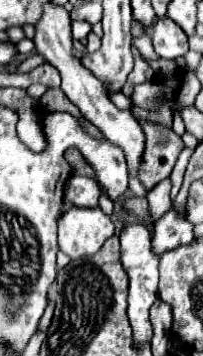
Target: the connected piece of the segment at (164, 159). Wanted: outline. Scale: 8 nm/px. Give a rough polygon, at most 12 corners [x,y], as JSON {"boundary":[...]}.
{"boundary":[[138,119],[146,135],[138,179],[148,193],[170,177],[182,137]]}

